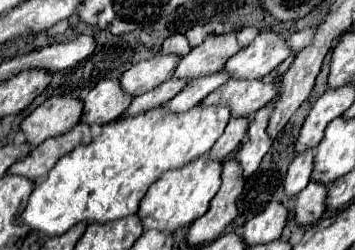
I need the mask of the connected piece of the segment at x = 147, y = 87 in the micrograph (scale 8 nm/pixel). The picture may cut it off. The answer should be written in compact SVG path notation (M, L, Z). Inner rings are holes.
M158 54L152 60L140 62L140 64L132 66L132 70L128 70L128 74L124 74L120 78L122 88L132 96L150 92L172 76L178 60L180 60L180 56L176 58L176 54Z

